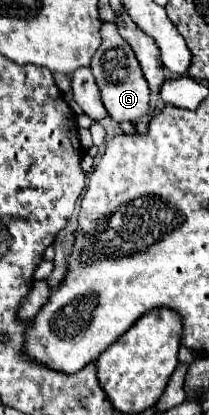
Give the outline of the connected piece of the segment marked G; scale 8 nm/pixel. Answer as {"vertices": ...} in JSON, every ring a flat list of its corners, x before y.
{"vertices":[[114,22,102,24,102,44,92,58,92,72,102,92,102,102,114,122,136,122,150,110,150,88,130,46,120,38]]}

